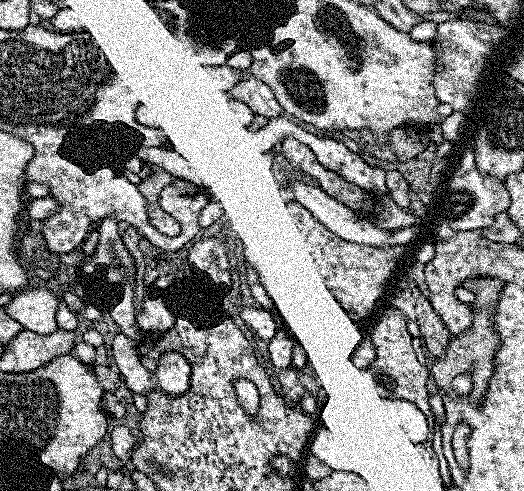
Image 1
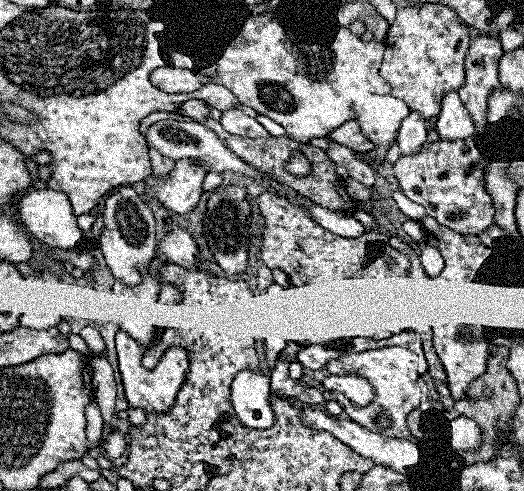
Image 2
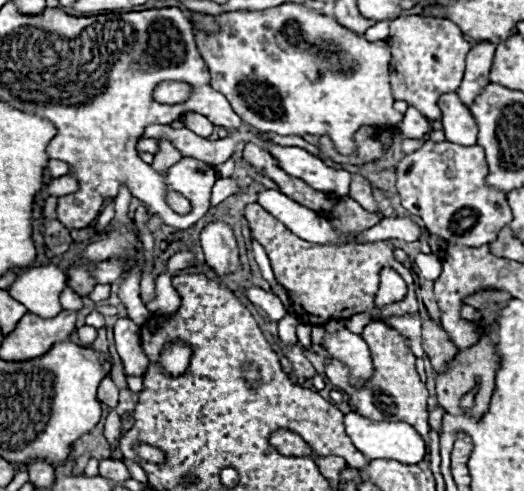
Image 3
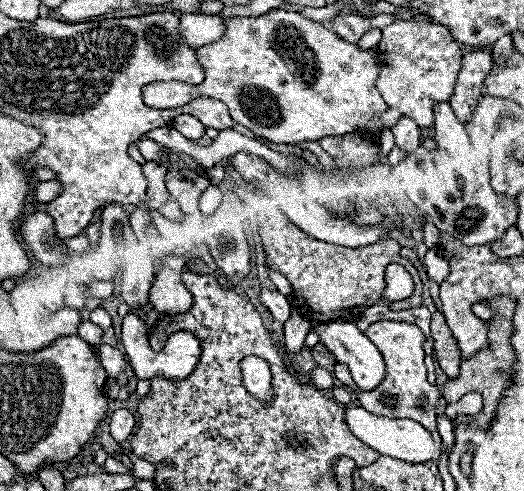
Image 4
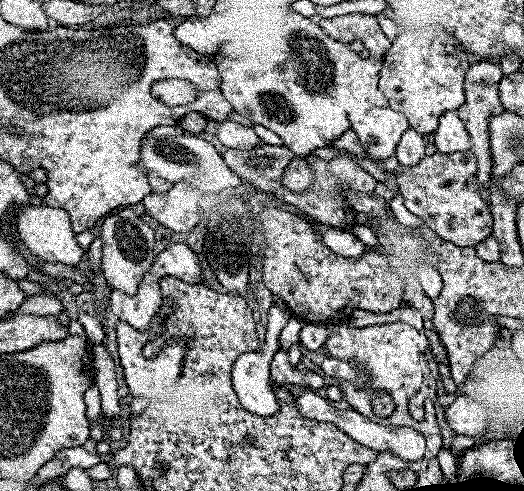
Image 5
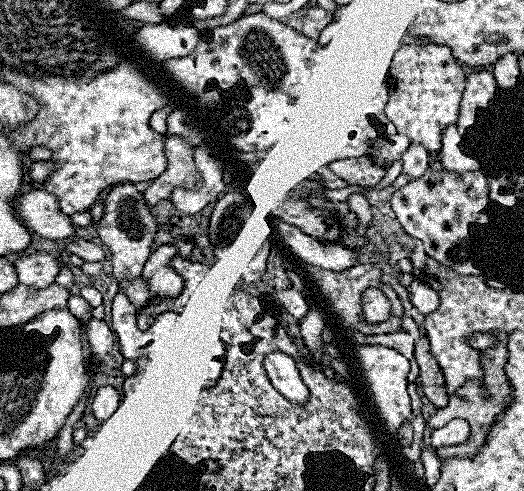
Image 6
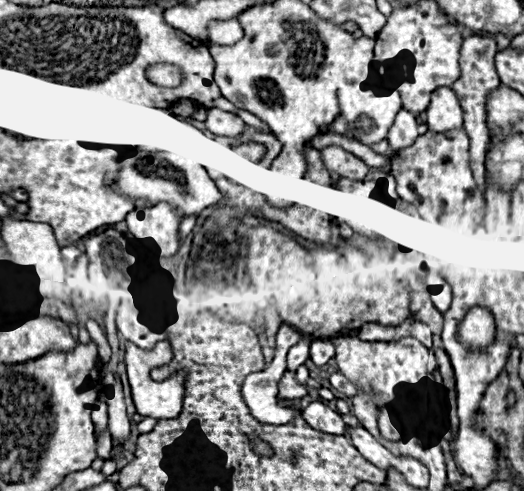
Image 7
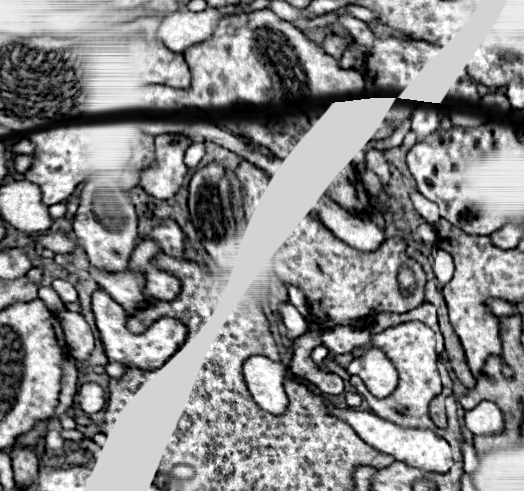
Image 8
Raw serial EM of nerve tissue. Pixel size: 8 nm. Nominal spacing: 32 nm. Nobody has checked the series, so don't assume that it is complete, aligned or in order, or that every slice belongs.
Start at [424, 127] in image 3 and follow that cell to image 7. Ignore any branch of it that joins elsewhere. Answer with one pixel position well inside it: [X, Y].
[405, 130]

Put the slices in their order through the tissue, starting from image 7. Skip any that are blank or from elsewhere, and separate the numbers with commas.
7, 5, 2, 8, 6, 4, 1, 3

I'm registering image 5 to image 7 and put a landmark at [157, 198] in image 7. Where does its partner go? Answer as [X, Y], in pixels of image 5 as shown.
[173, 181]

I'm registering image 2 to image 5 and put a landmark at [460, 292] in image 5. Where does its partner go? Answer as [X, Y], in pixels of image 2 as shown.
[461, 275]

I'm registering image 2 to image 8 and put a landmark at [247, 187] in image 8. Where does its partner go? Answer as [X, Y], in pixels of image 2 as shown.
[264, 212]

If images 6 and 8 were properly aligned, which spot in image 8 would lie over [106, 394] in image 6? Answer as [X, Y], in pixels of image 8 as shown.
[91, 389]

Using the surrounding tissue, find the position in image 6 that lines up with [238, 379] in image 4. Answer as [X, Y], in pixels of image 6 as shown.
[266, 377]

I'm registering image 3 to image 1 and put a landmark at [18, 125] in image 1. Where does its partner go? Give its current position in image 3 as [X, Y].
[37, 107]

